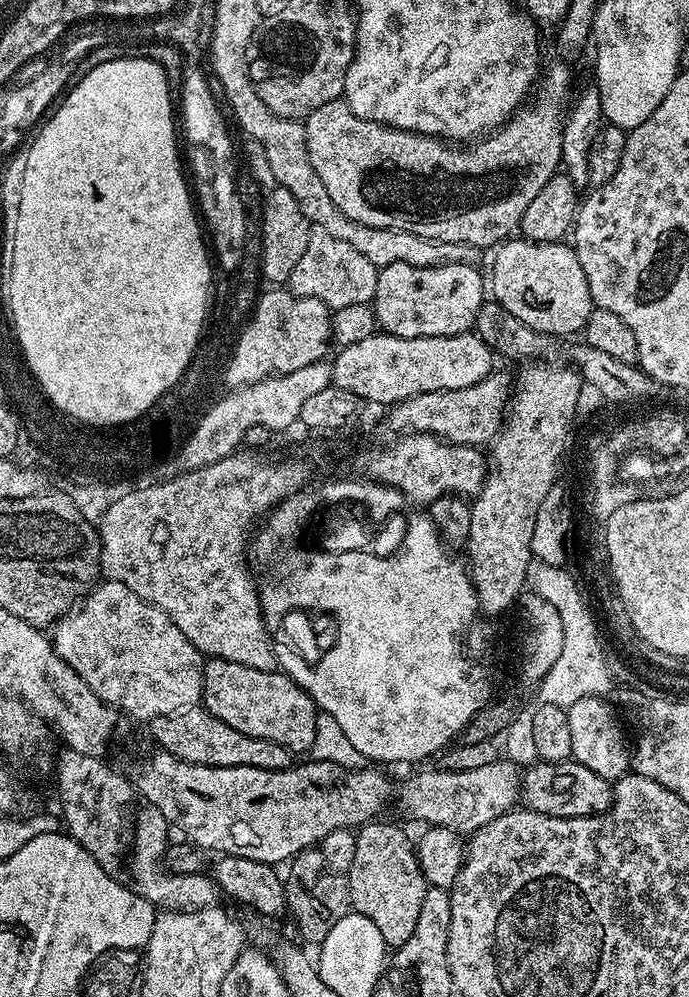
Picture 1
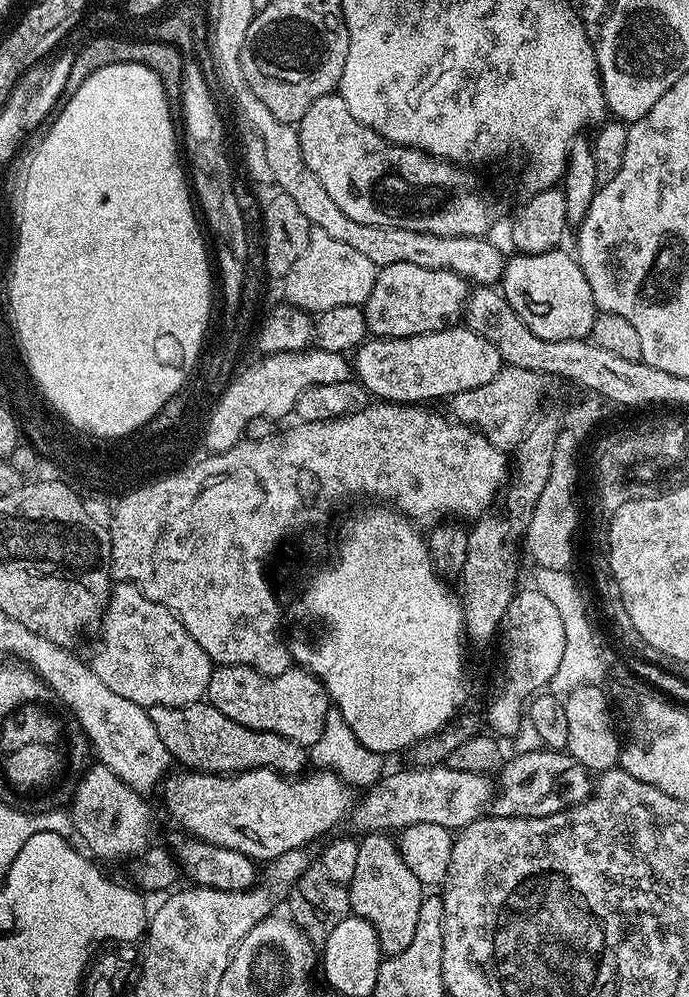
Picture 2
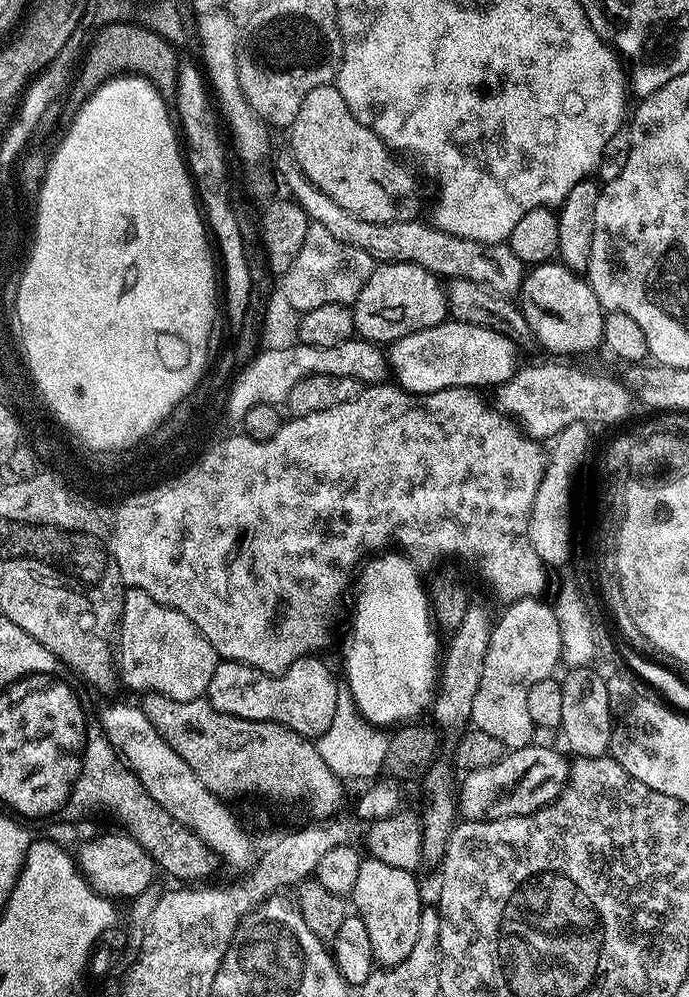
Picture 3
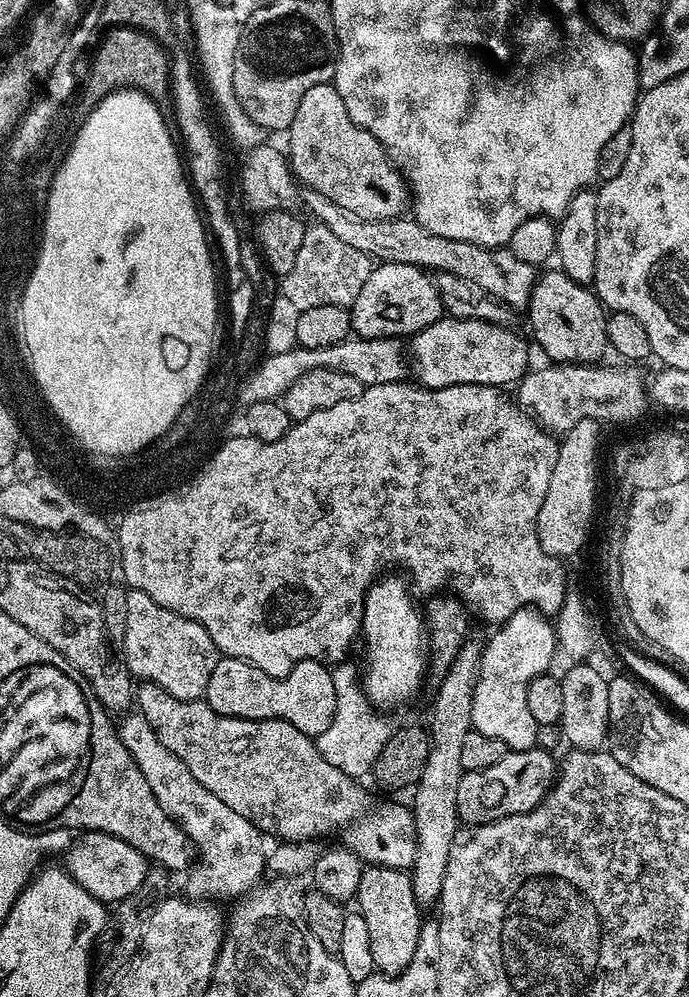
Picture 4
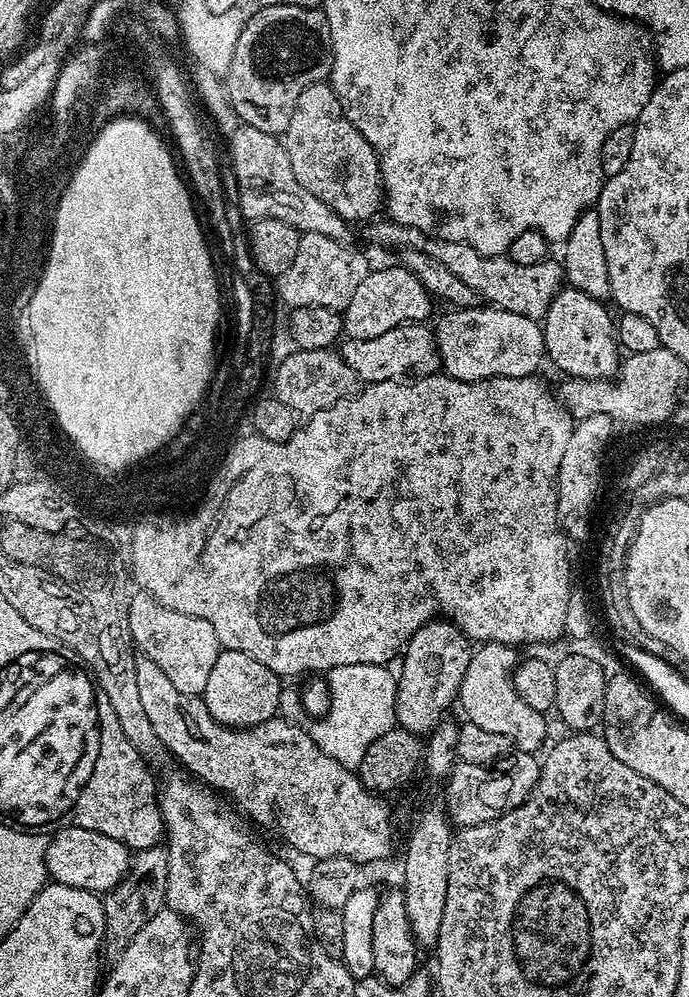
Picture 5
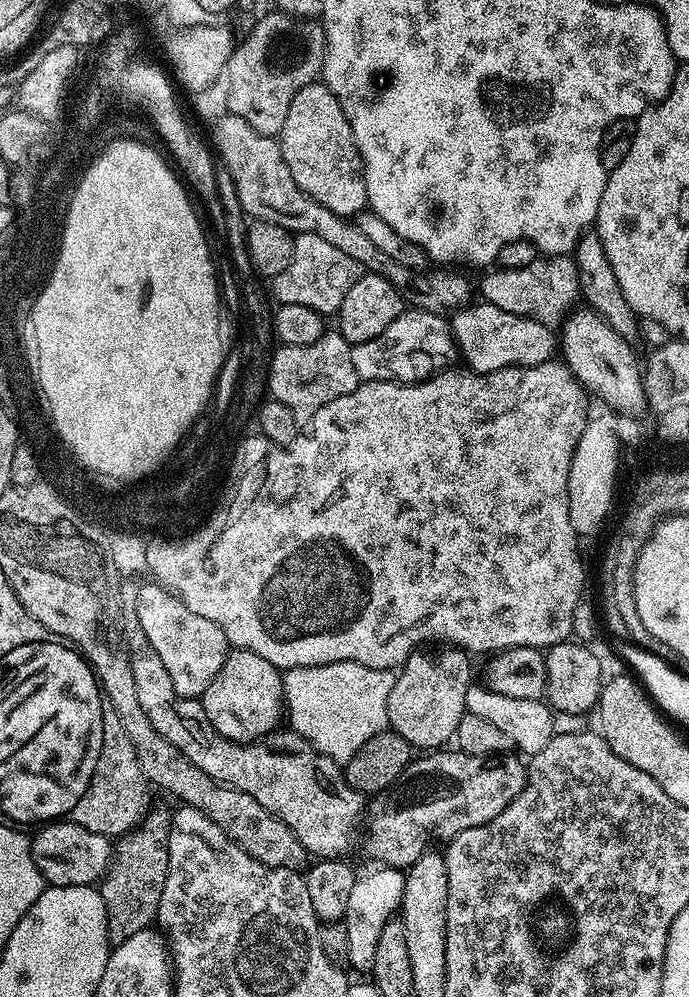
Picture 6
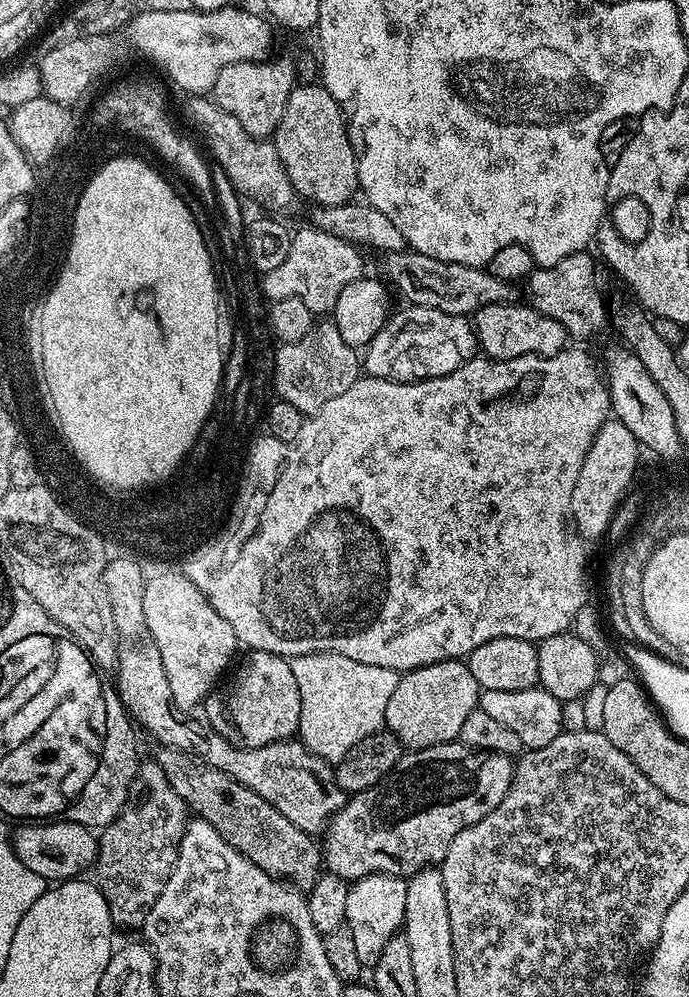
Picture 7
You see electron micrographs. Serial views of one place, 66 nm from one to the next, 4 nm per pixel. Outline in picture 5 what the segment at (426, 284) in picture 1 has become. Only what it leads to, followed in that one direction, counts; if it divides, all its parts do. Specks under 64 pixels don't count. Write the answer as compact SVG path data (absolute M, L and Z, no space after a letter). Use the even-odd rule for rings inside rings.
M404 267L369 271L368 276L358 285L358 290L354 290L350 306L344 308L343 335L350 340L378 338L378 334L386 334L386 330L394 330L394 326L427 321L427 316L432 312L432 304L433 297L423 288L422 282Z

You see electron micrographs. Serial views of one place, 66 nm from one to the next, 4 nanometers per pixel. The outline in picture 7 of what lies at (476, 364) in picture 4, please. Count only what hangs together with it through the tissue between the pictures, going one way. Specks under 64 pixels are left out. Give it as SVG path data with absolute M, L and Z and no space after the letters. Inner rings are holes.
M520 302L491 304L482 306L471 317L472 327L476 330L476 343L485 357L509 360L519 356L553 356L564 351L570 340L567 329L533 307L523 306Z

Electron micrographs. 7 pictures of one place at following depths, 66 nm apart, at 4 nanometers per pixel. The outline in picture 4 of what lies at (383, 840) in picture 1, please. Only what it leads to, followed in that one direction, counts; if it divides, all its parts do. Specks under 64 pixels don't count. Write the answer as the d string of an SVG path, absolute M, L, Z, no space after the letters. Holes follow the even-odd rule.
M365 867L354 900L360 903L360 916L366 918L370 958L374 958L373 969L388 976L397 976L414 958L414 950L418 950L422 923L422 906L414 898L411 875L402 868Z

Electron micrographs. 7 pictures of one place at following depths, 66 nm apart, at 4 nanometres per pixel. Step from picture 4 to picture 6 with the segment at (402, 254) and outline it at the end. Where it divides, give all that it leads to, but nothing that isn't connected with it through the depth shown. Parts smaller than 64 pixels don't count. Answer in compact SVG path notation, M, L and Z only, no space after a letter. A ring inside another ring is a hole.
M538 256L529 265L518 268L500 268L496 272L488 272L478 280L478 292L485 301L499 309L507 310L544 324L548 327L559 325L569 310L579 299L579 280L577 278L576 261L567 256Z

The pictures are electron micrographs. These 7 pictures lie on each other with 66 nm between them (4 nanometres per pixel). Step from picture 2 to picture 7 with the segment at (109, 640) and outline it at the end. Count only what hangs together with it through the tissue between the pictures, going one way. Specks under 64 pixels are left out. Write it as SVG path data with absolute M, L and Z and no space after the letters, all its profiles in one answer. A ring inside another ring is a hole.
M180 570L160 572L145 579L142 610L146 614L146 626L150 626L150 634L158 646L158 654L162 654L172 701L178 708L192 710L217 687L219 676L227 670L232 655L238 649L234 630Z

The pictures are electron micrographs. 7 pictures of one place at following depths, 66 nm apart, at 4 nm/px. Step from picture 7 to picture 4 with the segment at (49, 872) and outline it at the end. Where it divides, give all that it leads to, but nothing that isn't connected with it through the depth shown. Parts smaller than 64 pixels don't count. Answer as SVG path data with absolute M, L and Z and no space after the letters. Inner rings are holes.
M85 831L81 836L84 837L81 840L79 837L67 849L66 870L72 875L74 882L82 886L82 890L89 892L101 904L112 906L125 900L130 894L134 894L138 886L142 886L150 867L150 861L137 848L130 846L130 842L105 832Z

